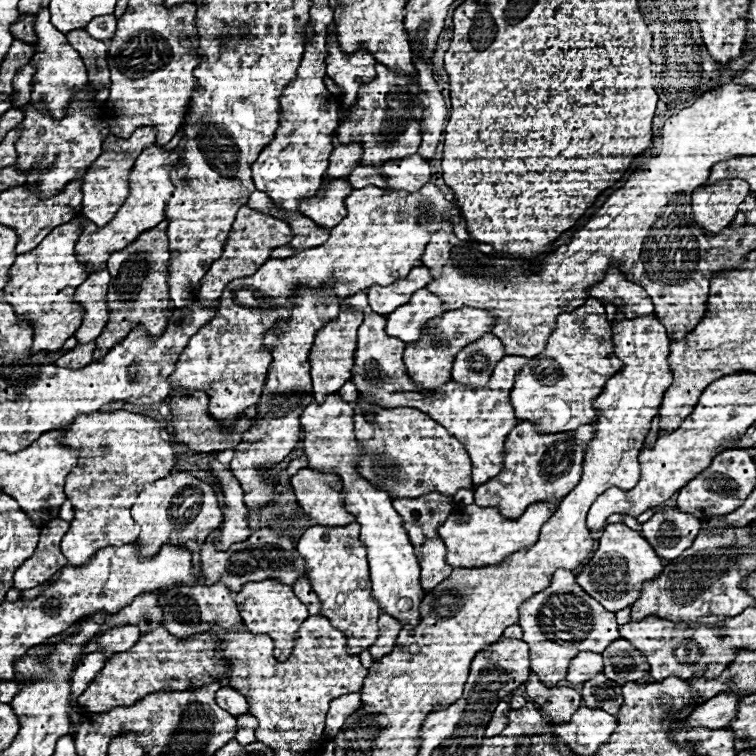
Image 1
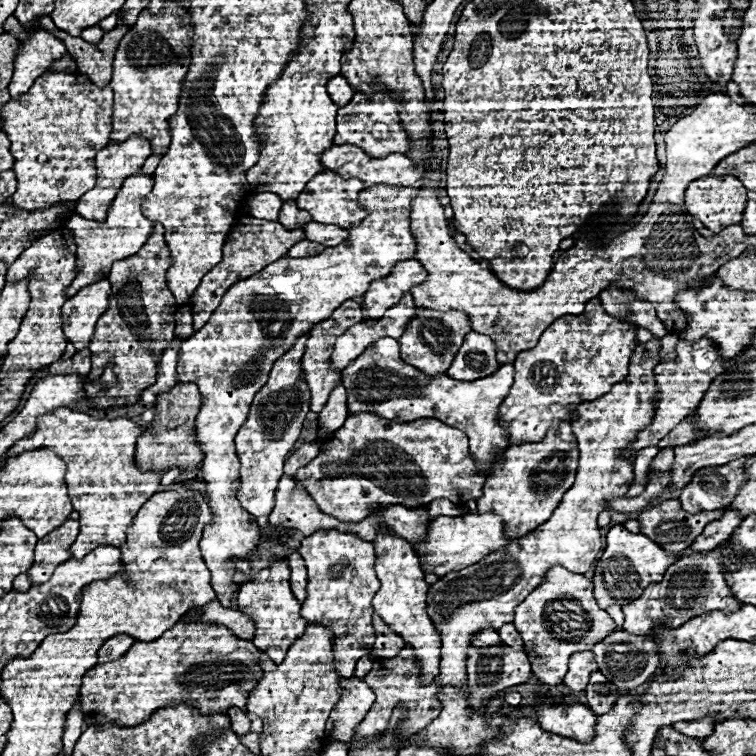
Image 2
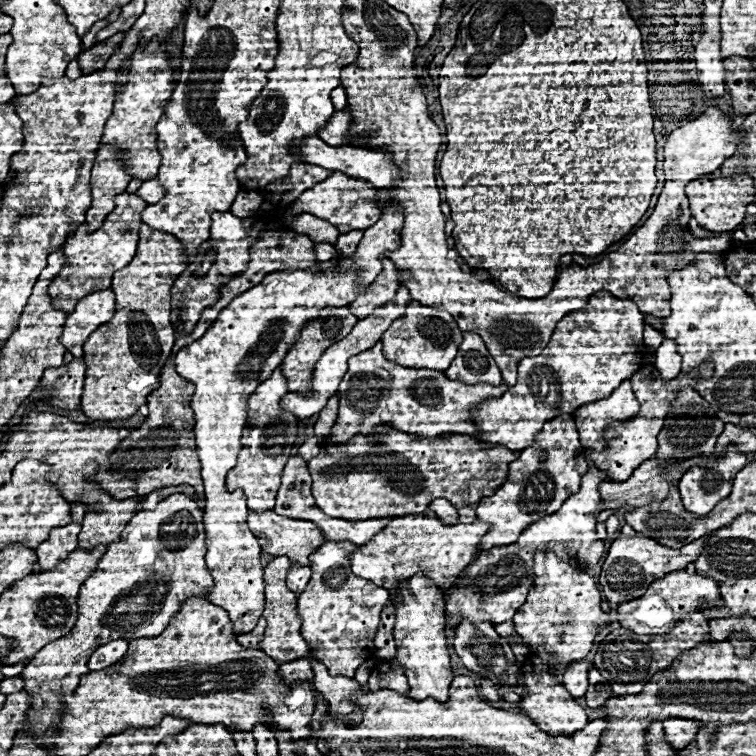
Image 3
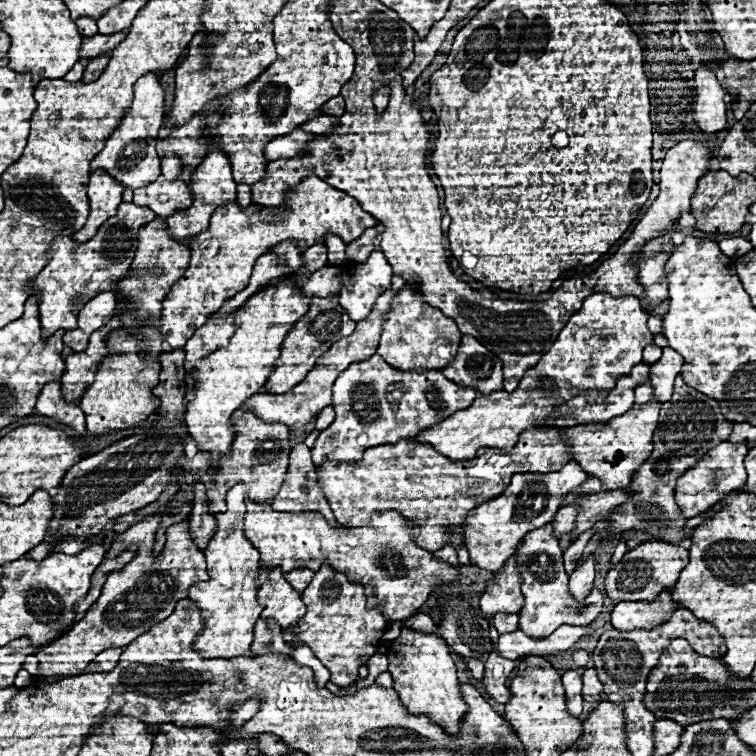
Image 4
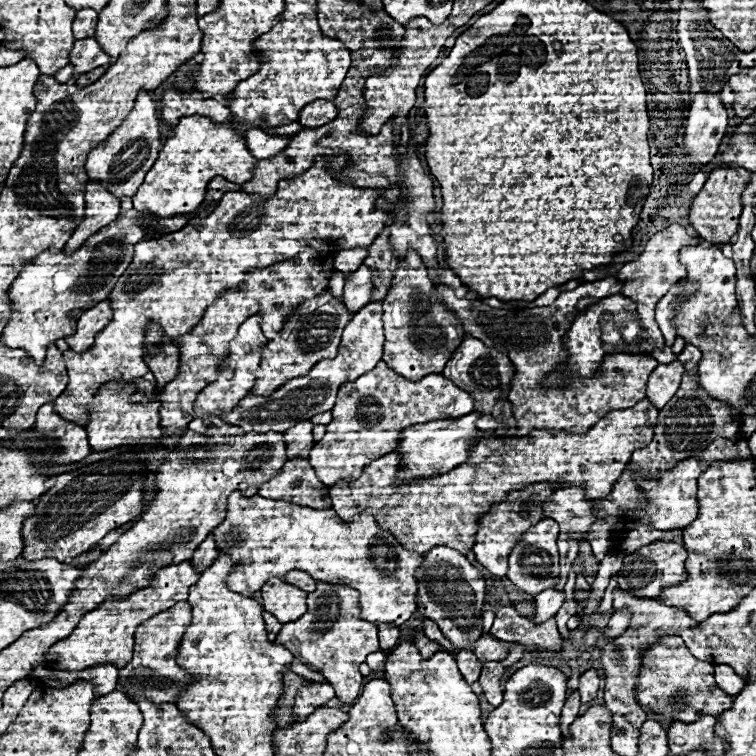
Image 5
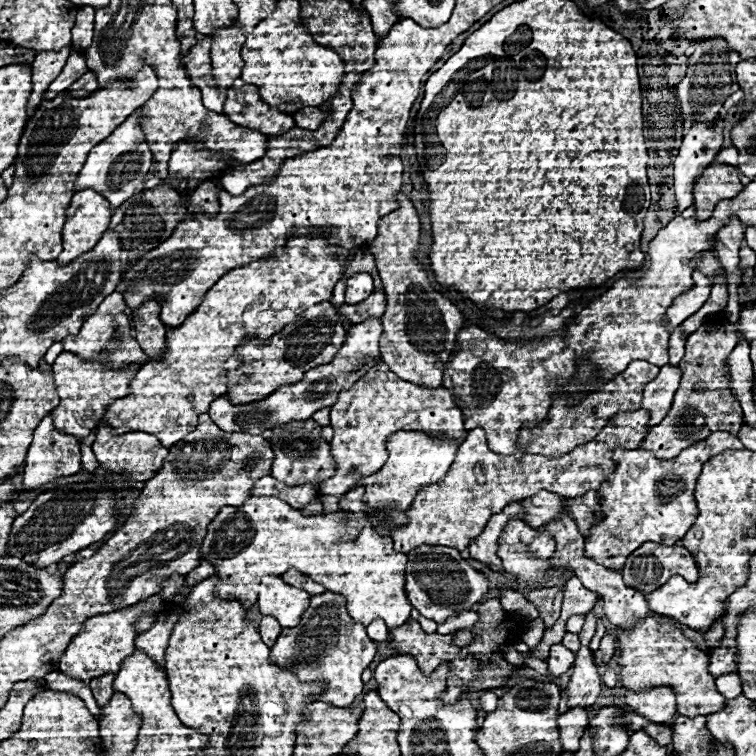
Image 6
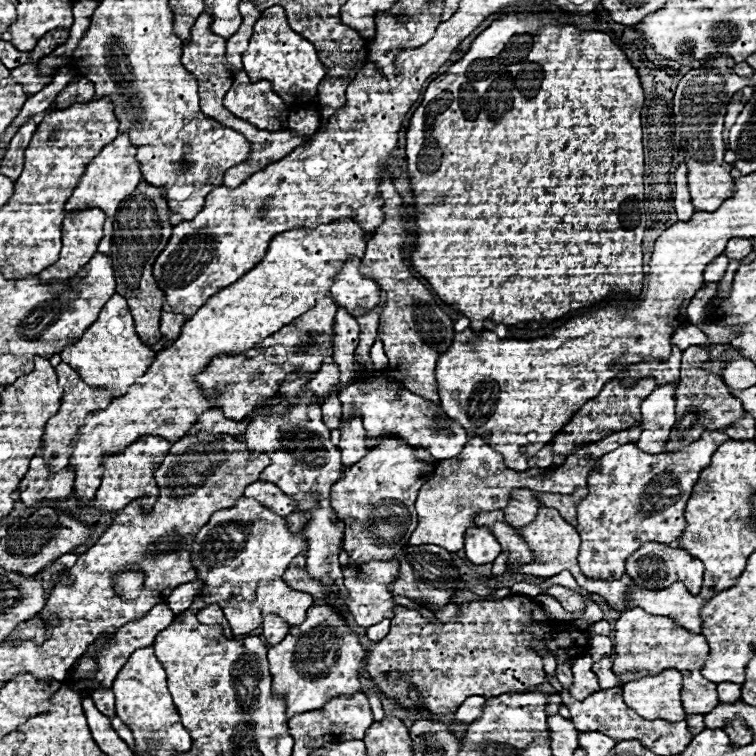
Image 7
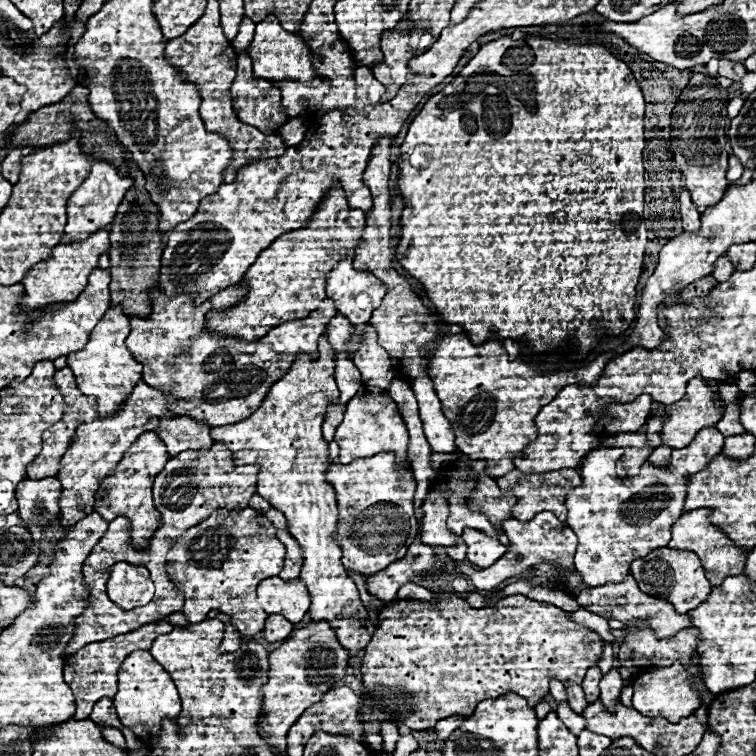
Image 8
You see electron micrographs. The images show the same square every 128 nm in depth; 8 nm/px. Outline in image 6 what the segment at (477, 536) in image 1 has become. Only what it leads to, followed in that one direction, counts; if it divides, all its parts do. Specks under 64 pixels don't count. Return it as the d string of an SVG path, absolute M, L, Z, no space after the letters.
M252 496L242 506L224 506L220 510L208 526L200 556L210 560L220 576L220 582L216 584L218 596L236 598L246 610L256 602L260 584L296 568L314 582L324 584L326 590L344 594L348 598L348 614L352 614L356 622L368 626L372 620L382 618L388 628L402 626L412 610L404 592L408 556L396 552L392 548L392 538L380 536L368 520L364 520L358 538L350 540L346 528L348 520L350 514L342 510L304 516L302 510L296 510L278 498Z

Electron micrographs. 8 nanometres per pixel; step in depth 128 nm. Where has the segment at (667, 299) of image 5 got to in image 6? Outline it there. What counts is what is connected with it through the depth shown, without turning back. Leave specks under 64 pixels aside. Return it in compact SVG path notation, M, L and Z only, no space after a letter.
M694 272L692 278L694 278L694 286L688 292L678 294L672 300L672 306L666 310L666 318L668 318L666 328L668 328L668 332L674 332L676 326L682 324L682 320L686 320L694 312L698 312L710 296L712 280L704 274L700 274L700 272Z

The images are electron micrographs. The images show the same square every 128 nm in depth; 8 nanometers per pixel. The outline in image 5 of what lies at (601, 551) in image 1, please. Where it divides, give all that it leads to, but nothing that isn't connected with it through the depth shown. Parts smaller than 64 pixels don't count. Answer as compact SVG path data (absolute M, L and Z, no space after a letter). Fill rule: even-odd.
M652 542L648 546L642 546L640 550L632 552L630 556L624 558L622 570L618 572L616 580L618 580L618 590L634 594L636 598L658 598L660 592L668 586L676 586L678 582L684 582L686 578L686 570L684 570L684 562L688 558L688 552L682 544L676 542ZM652 566L654 566L654 576L652 576Z

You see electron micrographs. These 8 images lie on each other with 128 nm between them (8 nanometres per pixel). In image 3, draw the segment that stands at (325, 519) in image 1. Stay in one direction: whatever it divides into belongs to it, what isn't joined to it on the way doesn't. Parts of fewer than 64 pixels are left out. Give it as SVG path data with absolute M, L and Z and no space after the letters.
M380 426L382 434L354 434L346 444L328 444L324 452L310 460L310 474L312 474L312 494L316 504L332 518L344 520L366 520L366 518L384 518L388 514L402 516L402 514L420 514L428 508L428 504L436 498L450 500L456 508L464 508L464 504L480 502L480 498L492 494L504 478L508 476L508 464L516 458L516 452L504 450L500 458L500 446L492 446L486 450L468 450L464 444L468 438L460 434L446 434L438 438L416 438L412 434L398 432L390 426Z

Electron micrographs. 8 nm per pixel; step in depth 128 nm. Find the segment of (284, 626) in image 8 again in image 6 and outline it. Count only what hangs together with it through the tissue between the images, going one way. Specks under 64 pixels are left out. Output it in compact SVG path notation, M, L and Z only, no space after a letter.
M264 616L264 618L262 618L262 622L260 622L260 634L262 634L262 640L264 640L268 646L274 646L280 630L282 630L282 626L278 624L276 618L272 618L272 616Z

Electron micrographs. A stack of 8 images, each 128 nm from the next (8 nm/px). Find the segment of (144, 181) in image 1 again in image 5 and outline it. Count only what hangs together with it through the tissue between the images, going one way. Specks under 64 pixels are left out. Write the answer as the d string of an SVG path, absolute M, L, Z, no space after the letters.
M122 210L114 222L92 234L76 252L40 252L30 264L22 268L20 276L8 292L14 308L10 322L2 332L2 342L6 346L26 350L36 364L42 364L48 344L76 332L76 328L72 328L74 324L62 322L62 316L76 318L80 312L92 308L96 302L108 296L108 290L118 282L118 276L124 274L132 262L134 246L144 240L152 218L154 216L148 212Z

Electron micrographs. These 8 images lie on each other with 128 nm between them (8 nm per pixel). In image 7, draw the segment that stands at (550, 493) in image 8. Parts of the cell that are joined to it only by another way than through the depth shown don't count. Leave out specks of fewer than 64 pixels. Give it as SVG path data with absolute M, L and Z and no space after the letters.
M578 488L570 496L564 496L564 494L546 494L546 492L538 494L536 492L536 496L542 502L542 506L556 508L566 522L572 522L572 526L576 526L576 506L580 504L580 500L584 500L586 494L588 494L588 488Z

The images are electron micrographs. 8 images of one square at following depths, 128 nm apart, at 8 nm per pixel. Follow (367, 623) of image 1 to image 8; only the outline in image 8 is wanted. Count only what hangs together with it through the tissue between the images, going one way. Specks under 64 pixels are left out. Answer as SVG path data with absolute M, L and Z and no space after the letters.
M306 622L302 628L294 630L292 636L280 644L274 652L270 652L270 670L268 670L268 684L264 684L264 726L260 726L260 734L276 746L276 750L286 748L286 732L288 728L300 718L300 714L322 700L322 696L334 688L334 682L340 682L346 676L350 654L340 646L336 640L336 632L328 622Z

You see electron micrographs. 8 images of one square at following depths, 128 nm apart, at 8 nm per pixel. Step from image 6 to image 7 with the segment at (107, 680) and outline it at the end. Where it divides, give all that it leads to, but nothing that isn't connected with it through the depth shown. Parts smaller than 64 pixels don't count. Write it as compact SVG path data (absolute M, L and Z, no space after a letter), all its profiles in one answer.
M96 688L92 692L92 700L96 704L96 708L104 714L104 716L114 716L114 694L108 688Z

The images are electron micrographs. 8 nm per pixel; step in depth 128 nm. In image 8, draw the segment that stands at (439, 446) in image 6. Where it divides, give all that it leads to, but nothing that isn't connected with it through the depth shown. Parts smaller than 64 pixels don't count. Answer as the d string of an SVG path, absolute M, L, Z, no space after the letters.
M382 452L350 464L332 464L328 482L336 490L340 510L336 540L342 546L344 566L368 576L400 560L418 536L418 518L414 514L416 480L412 470L398 464L394 452Z

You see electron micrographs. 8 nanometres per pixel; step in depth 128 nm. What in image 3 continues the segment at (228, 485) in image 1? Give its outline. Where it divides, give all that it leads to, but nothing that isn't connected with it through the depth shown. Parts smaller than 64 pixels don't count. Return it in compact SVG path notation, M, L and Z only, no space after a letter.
M400 204L386 206L380 220L364 230L364 238L354 254L340 256L338 260L332 258L328 262L316 262L306 270L280 270L266 274L258 286L242 292L224 310L220 310L216 322L202 338L194 340L174 356L178 374L196 386L192 410L196 420L196 452L202 464L206 492L206 566L214 578L214 588L208 592L208 600L230 614L234 634L248 632L256 626L262 616L264 602L260 564L262 548L246 524L248 508L244 492L226 490L226 476L236 466L236 458L242 448L240 436L246 426L248 396L260 382L270 378L274 368L284 362L284 356L294 346L308 320L318 318L322 308L346 306L352 298L364 294L364 288L370 286L370 282L374 282L374 278L382 272L382 258L386 252L394 252L402 246L402 226L404 208Z

